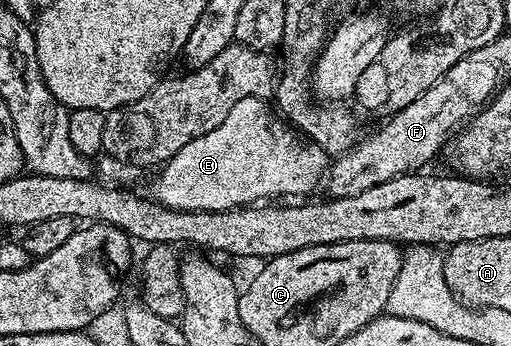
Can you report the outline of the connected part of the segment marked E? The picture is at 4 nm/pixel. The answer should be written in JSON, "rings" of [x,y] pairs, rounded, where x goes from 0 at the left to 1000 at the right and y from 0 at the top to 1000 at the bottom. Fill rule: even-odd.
{"rings":[[[487,277],[470,283],[470,295],[446,318],[446,341],[438,341],[423,376],[407,376],[407,387],[368,410],[360,434],[315,477],[317,500],[301,520],[297,566],[319,601],[342,601],[346,613],[448,613],[454,601],[536,584],[542,566],[599,572],[628,520],[632,529],[648,471],[648,454],[616,405],[585,390],[523,292]]]}

